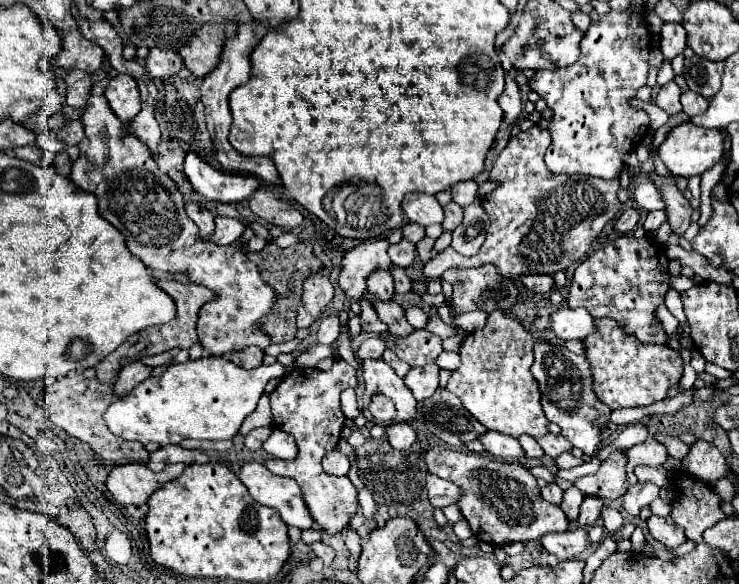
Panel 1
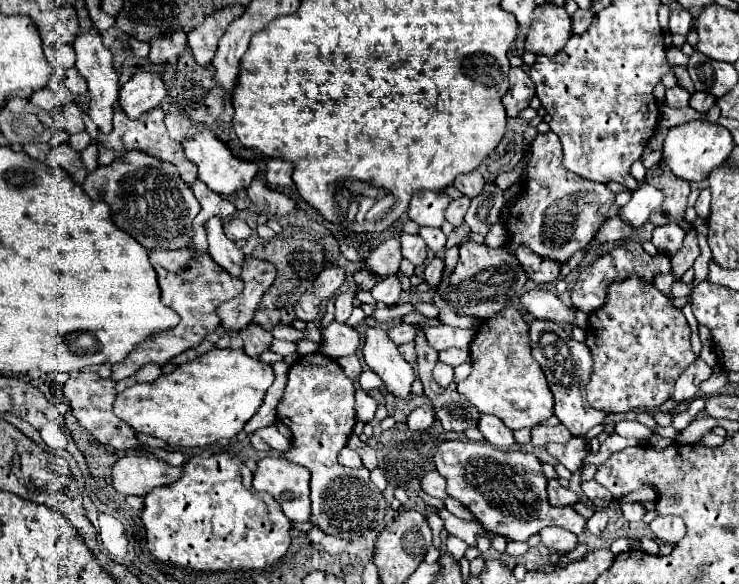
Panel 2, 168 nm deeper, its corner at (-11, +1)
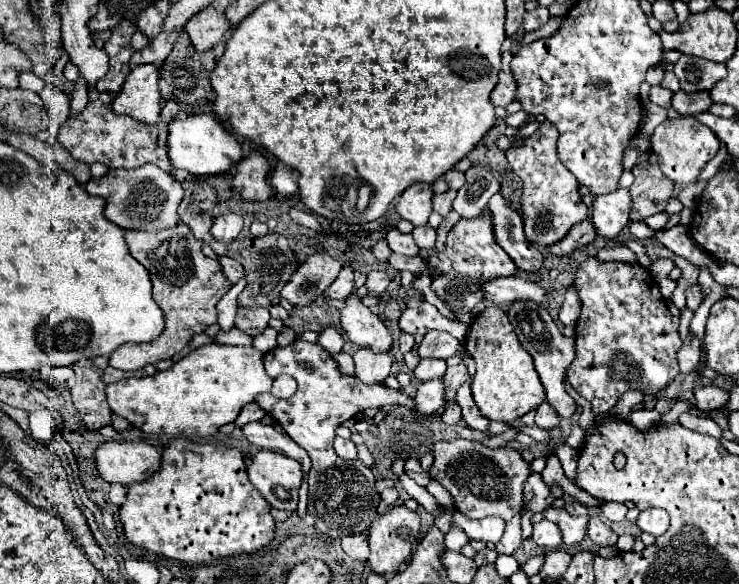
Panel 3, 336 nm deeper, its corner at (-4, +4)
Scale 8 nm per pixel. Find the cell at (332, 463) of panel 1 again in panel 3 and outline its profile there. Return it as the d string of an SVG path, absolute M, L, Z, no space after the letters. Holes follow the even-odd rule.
M335 438L335 452L337 456L341 458L347 458L347 460L355 460L357 458L357 448L351 440L343 440L343 438Z

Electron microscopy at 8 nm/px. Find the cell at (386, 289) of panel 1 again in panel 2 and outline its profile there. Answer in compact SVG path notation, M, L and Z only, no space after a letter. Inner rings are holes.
M396 275L380 279L376 283L376 287L372 289L372 297L378 303L386 303L386 305L396 305L400 299L400 293L402 293L402 287L400 287L400 279Z

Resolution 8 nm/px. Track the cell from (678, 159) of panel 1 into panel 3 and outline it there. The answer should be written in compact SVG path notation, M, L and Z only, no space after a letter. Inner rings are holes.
M677 116L677 118L667 118L665 122L661 122L655 128L655 132L651 136L651 150L659 158L661 172L671 182L675 182L675 184L691 184L691 182L697 182L699 172L703 170L703 166L717 154L719 138L713 134L713 130L709 130L707 126L703 126L695 118Z

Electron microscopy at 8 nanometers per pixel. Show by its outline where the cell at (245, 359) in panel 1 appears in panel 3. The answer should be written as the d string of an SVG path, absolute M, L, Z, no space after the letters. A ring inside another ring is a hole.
M239 308L235 326L245 330L249 336L255 336L267 328L269 318L271 316L267 308Z

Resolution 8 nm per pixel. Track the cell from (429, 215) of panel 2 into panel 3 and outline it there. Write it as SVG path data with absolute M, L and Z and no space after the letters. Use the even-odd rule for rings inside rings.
M417 182L417 184L411 184L395 202L395 208L397 212L401 214L401 218L413 222L415 226L419 224L427 224L431 212L433 212L433 206L431 206L431 200L433 200L433 190L431 190L431 184L427 182Z

